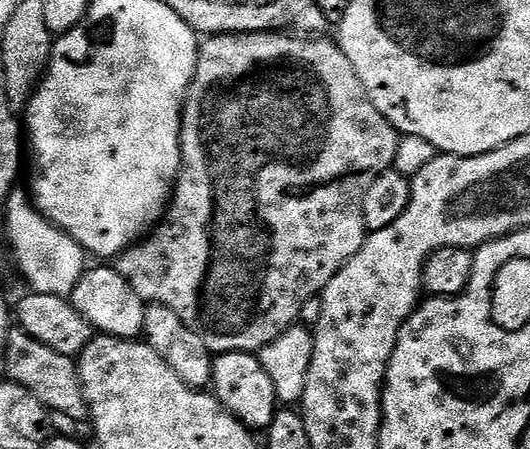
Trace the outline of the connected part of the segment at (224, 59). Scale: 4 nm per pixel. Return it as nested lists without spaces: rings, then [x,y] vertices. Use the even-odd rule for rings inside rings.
[[[262,32],[260,34],[215,34],[206,37],[204,41],[197,47],[197,67],[195,68],[195,76],[192,84],[189,85],[189,94],[185,98],[185,108],[181,111],[181,170],[177,174],[175,183],[175,193],[169,203],[168,210],[165,211],[165,217],[145,235],[139,242],[127,247],[125,251],[117,255],[115,259],[115,269],[119,272],[119,276],[123,276],[123,280],[127,280],[127,284],[131,284],[131,288],[135,288],[135,292],[147,304],[155,306],[166,306],[171,308],[171,312],[175,312],[179,316],[179,320],[183,320],[183,324],[187,324],[187,328],[191,328],[191,332],[195,332],[195,336],[199,336],[199,340],[203,340],[203,344],[207,344],[207,348],[214,355],[218,354],[251,354],[260,352],[267,344],[271,344],[271,340],[278,338],[283,332],[287,332],[287,328],[298,325],[301,314],[301,309],[308,304],[309,301],[314,301],[315,296],[320,295],[322,290],[327,288],[327,284],[331,284],[334,276],[342,270],[348,262],[353,259],[355,252],[359,252],[359,248],[363,248],[367,231],[365,229],[365,221],[363,220],[363,200],[367,196],[367,188],[371,188],[371,184],[375,184],[375,180],[386,170],[390,169],[397,161],[397,144],[399,141],[399,132],[393,125],[384,118],[379,112],[379,108],[375,108],[375,104],[371,104],[371,100],[367,96],[367,88],[363,88],[363,80],[359,80],[359,76],[355,72],[355,68],[351,68],[351,60],[347,60],[347,56],[341,51],[340,45],[336,41],[324,42],[321,36],[312,42],[309,38],[292,38],[289,34],[281,34],[285,32]]]

